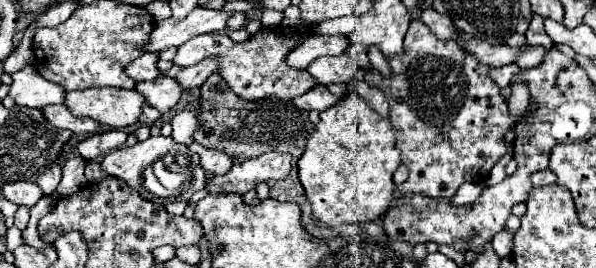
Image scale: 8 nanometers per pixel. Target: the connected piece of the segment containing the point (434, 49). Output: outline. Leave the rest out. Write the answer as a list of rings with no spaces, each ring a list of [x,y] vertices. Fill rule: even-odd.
[[[412,21],[416,35],[416,49],[404,49],[400,57],[388,59],[392,75],[384,77],[372,65],[364,69],[368,85],[386,93],[390,105],[390,119],[400,131],[402,163],[410,169],[406,183],[398,187],[402,195],[422,193],[430,197],[452,199],[464,181],[482,183],[488,179],[494,163],[504,155],[504,133],[520,119],[510,117],[506,99],[500,95],[500,87],[490,79],[490,65],[482,65],[478,57],[470,57],[456,41],[438,41],[422,21]]]

